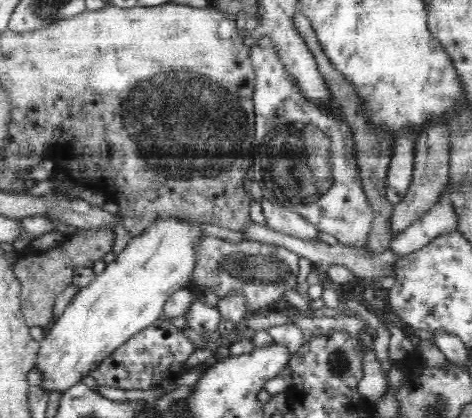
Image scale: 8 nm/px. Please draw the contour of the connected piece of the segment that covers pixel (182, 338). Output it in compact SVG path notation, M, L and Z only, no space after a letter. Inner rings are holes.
M161 317L152 326L140 330L130 340L126 340L116 348L110 356L106 356L96 368L92 368L90 376L98 385L121 388L122 390L148 390L150 388L167 387L176 378L190 373L186 370L189 356L200 349L182 333L182 330Z

